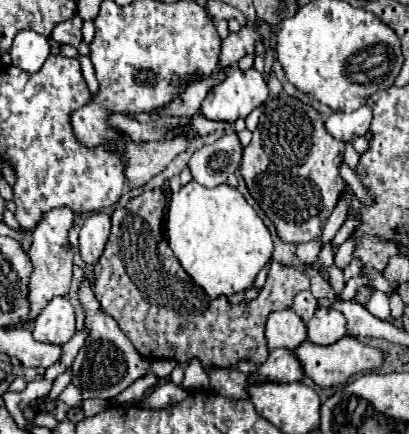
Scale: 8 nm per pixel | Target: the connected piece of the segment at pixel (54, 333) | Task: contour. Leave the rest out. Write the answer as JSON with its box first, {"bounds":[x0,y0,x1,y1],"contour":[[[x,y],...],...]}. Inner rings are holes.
{"bounds":[32,297,74,345],"contour":[[[54,297],[32,323],[32,335],[42,343],[64,345],[74,331],[74,309],[66,297]]]}

